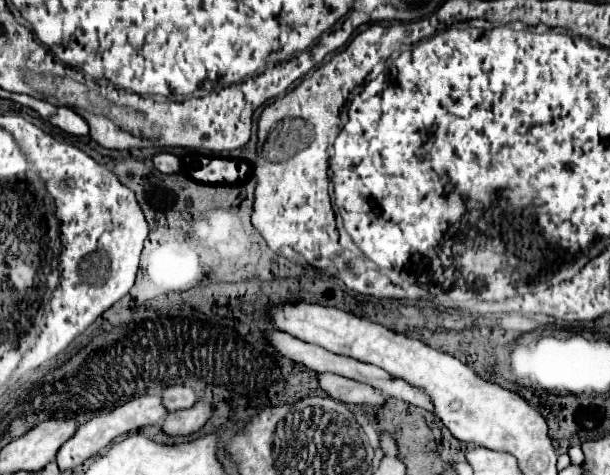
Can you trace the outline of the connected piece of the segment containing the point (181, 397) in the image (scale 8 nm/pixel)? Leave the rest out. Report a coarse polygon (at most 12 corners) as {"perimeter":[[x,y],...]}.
{"perimeter":[[169,386],[161,400],[169,412],[191,408],[197,394],[187,386]]}

